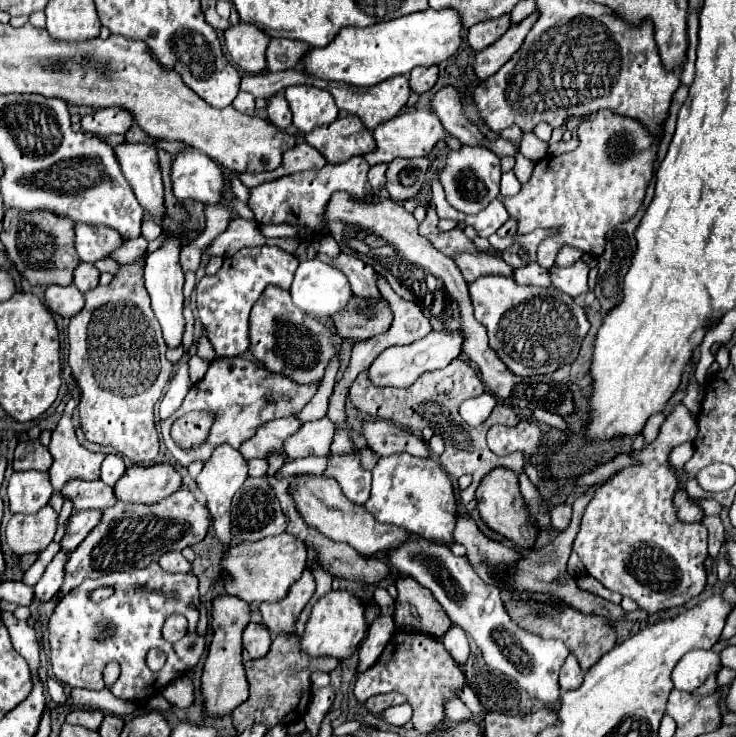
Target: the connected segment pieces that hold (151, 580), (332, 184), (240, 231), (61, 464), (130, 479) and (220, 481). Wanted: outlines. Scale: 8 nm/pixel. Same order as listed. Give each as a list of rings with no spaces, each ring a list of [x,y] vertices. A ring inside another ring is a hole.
[[[158,562],[150,564],[150,568],[144,570],[132,570],[132,572],[114,572],[108,576],[102,576],[98,580],[84,580],[78,588],[70,590],[54,608],[50,622],[48,622],[48,640],[50,640],[50,662],[52,662],[52,670],[56,674],[58,680],[62,680],[64,684],[72,686],[72,688],[88,688],[88,690],[102,690],[104,686],[104,668],[110,660],[116,660],[122,668],[120,672],[120,680],[116,680],[116,686],[110,688],[110,692],[122,700],[128,702],[144,702],[150,700],[152,696],[160,694],[174,678],[182,676],[188,668],[194,668],[204,652],[204,640],[196,636],[196,624],[200,618],[198,612],[200,606],[200,594],[198,594],[198,578],[194,574],[170,574],[164,572]],[[98,588],[114,588],[114,592],[110,596],[102,596],[102,598],[94,598],[94,592]],[[172,614],[184,614],[188,618],[188,634],[176,642],[170,644],[162,638],[162,626],[166,622],[168,616]],[[150,648],[160,648],[166,652],[166,664],[160,672],[150,672],[150,668],[146,666],[146,654]]]
[[[354,156],[348,162],[342,164],[326,164],[320,170],[308,170],[308,172],[296,172],[290,176],[282,176],[278,180],[260,184],[250,190],[250,210],[256,216],[258,224],[296,224],[296,226],[306,226],[314,234],[326,234],[326,228],[322,226],[322,214],[324,206],[330,200],[330,194],[336,190],[346,190],[350,192],[356,200],[366,200],[368,190],[366,190],[366,172],[368,164],[362,156]]]
[[[238,218],[232,220],[228,224],[228,230],[224,234],[220,234],[208,248],[206,252],[210,256],[232,256],[236,250],[244,248],[244,246],[264,246],[264,244],[272,244],[272,238],[266,238],[258,224],[252,224],[250,220]]]
[[[76,402],[64,408],[64,414],[52,432],[48,446],[54,458],[48,474],[56,492],[60,492],[62,484],[68,484],[70,480],[100,480],[100,464],[106,458],[102,452],[90,452],[88,448],[80,446],[76,428],[72,424],[74,408]]]
[[[170,464],[130,466],[116,482],[114,494],[122,502],[158,504],[182,486],[182,476]]]
[[[222,444],[216,448],[216,452],[210,456],[210,460],[204,464],[202,472],[196,478],[196,484],[198,484],[200,492],[204,494],[210,516],[212,516],[212,528],[214,528],[218,540],[222,542],[224,552],[228,552],[228,548],[232,548],[230,546],[230,540],[232,540],[232,536],[230,536],[230,502],[232,502],[232,496],[238,492],[238,488],[242,488],[246,478],[248,478],[248,462],[242,458],[242,454],[236,448],[230,448],[228,444]]]

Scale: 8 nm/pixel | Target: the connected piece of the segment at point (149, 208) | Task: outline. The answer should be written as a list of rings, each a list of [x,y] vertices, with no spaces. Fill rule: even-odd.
[[[122,144],[114,148],[122,174],[132,186],[144,212],[152,218],[164,218],[164,188],[156,150],[148,144]]]

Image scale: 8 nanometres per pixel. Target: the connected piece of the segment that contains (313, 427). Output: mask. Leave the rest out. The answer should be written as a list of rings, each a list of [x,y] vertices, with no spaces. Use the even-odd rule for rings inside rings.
[[[328,418],[306,422],[294,436],[286,440],[284,452],[288,458],[306,458],[306,456],[326,456],[330,454],[330,440],[334,438],[336,426]]]

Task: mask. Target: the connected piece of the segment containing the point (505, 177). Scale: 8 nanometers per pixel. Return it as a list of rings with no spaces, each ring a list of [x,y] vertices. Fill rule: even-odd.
[[[512,170],[506,172],[506,174],[502,174],[502,190],[500,190],[502,196],[514,196],[514,194],[518,194],[520,186],[522,186],[522,184],[520,184],[520,180],[514,176]]]

